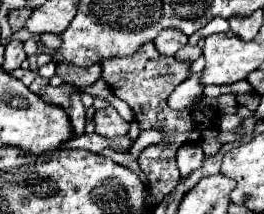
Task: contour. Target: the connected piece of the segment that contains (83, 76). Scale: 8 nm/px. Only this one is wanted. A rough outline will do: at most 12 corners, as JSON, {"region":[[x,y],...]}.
{"region":[[57,64],[57,76],[81,90],[101,76],[101,66]]}

